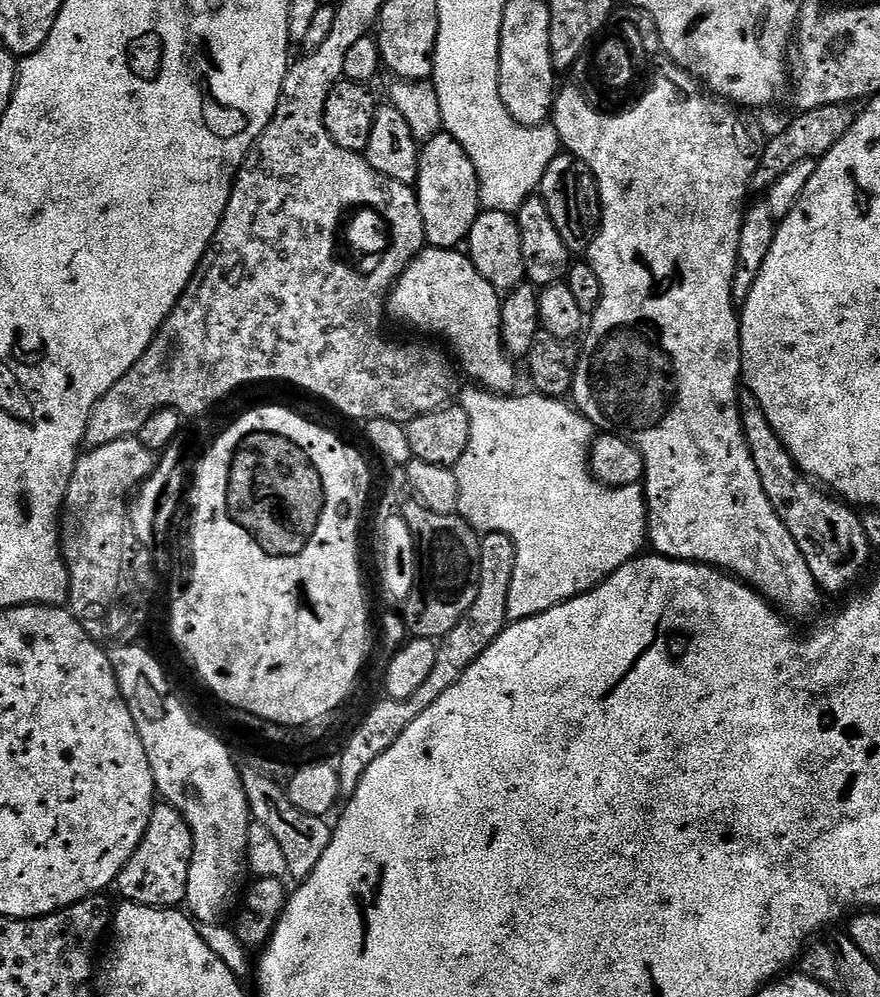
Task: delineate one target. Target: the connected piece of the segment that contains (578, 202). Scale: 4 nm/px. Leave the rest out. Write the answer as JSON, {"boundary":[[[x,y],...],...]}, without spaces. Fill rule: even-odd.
{"boundary":[[[561,154],[546,166],[546,174],[542,178],[538,189],[539,195],[544,197],[546,206],[550,210],[550,218],[554,218],[554,226],[558,226],[558,234],[562,234],[562,242],[566,242],[569,253],[587,253],[594,238],[600,234],[600,191],[591,170],[578,157],[571,154]]]}

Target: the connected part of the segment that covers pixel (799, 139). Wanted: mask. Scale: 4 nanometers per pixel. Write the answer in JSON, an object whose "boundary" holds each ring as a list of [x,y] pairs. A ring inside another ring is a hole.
{"boundary":[[[835,104],[834,106],[818,106],[818,110],[796,114],[796,117],[773,140],[771,137],[765,143],[758,170],[754,170],[751,191],[760,192],[760,194],[767,193],[768,187],[778,182],[778,178],[782,178],[782,174],[786,174],[790,166],[803,160],[819,161],[821,156],[825,156],[843,138],[846,130],[850,130],[850,126],[856,121],[857,113],[851,112],[852,110],[847,104]]]}

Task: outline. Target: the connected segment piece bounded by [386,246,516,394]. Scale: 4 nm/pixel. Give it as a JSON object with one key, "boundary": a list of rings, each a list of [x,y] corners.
{"boundary":[[[431,246],[425,247],[423,252],[420,252],[414,259],[410,262],[410,266],[402,273],[400,279],[396,281],[396,287],[392,289],[389,297],[388,303],[386,305],[386,312],[389,317],[392,316],[396,320],[401,320],[404,324],[409,324],[412,328],[417,328],[420,332],[433,332],[436,336],[445,336],[446,339],[452,343],[452,348],[456,351],[455,359],[458,361],[460,359],[459,367],[462,369],[464,367],[464,372],[469,376],[469,381],[475,382],[479,387],[487,388],[488,391],[497,394],[508,394],[513,391],[512,388],[516,384],[516,368],[514,365],[513,357],[509,356],[504,350],[504,343],[500,337],[500,302],[502,296],[501,293],[497,292],[494,286],[490,286],[490,282],[486,282],[486,278],[482,278],[482,274],[476,272],[476,267],[471,258],[469,258],[463,251],[453,250],[451,248],[434,248]]]}

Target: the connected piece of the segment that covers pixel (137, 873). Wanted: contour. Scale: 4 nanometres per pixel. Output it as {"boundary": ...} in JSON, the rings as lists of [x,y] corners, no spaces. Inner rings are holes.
{"boundary":[[[160,802],[150,814],[150,826],[146,826],[144,841],[134,850],[116,879],[123,899],[130,904],[141,904],[151,908],[179,909],[186,901],[186,886],[190,878],[192,861],[192,831],[182,814],[169,804]]]}

